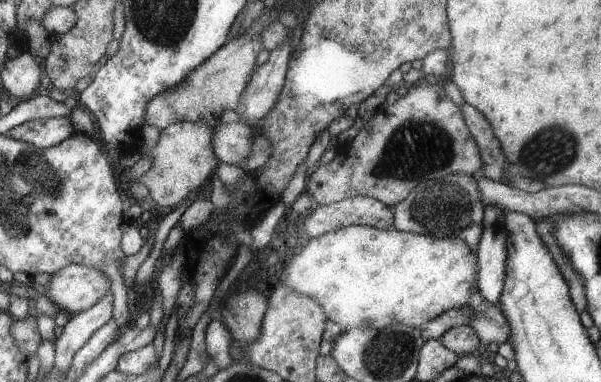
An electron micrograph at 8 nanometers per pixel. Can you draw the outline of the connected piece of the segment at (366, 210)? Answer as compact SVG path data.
M356 196L330 205L317 206L303 222L309 238L320 237L349 225L391 229L394 226L393 208L375 197Z

